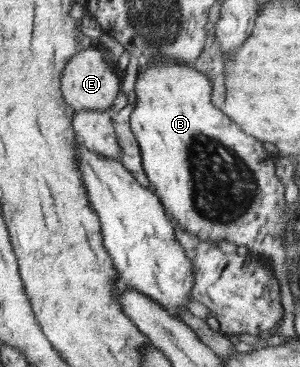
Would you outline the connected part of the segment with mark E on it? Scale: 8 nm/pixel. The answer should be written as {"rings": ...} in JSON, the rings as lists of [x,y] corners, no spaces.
{"rings":[[[85,47],[75,53],[73,58],[67,61],[63,73],[61,73],[61,92],[65,102],[74,111],[81,110],[110,110],[113,101],[121,94],[122,83],[112,67],[103,59],[103,52],[95,47]]]}

